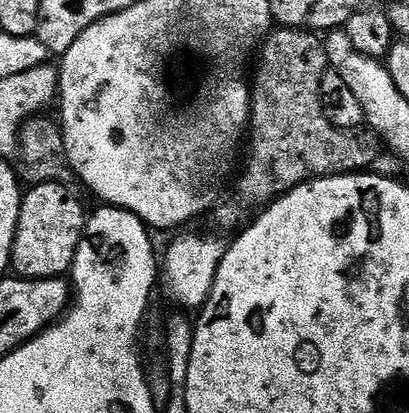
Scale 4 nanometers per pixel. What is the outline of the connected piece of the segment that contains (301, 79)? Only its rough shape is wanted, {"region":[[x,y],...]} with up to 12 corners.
{"region":[[268,33],[250,80],[252,145],[234,227],[299,184],[363,173],[375,132],[339,129],[317,33]]}

